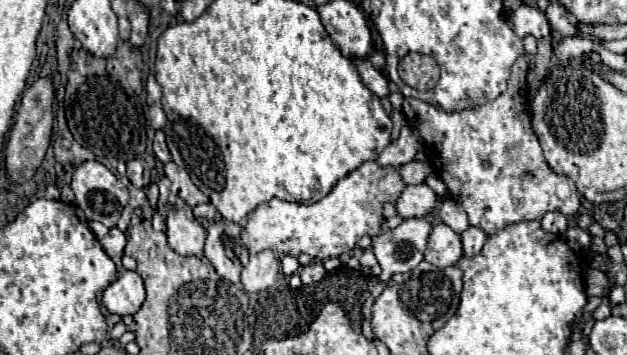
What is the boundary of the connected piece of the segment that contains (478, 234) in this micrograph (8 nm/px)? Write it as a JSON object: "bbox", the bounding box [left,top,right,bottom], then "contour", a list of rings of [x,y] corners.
{"bbox":[461,227,487,257],"contour":[[[469,227],[461,233],[461,241],[463,241],[463,255],[465,257],[473,257],[481,251],[483,243],[485,243],[487,235],[483,233],[483,229],[479,227]]]}

